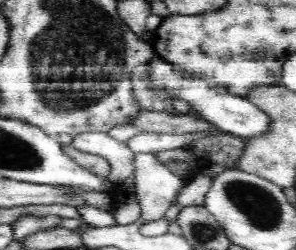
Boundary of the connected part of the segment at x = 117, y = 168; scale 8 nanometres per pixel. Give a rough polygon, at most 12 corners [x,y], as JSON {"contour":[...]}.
{"contour":[[82,132],[71,146],[106,158],[114,184],[135,176],[135,153],[108,133]]}

